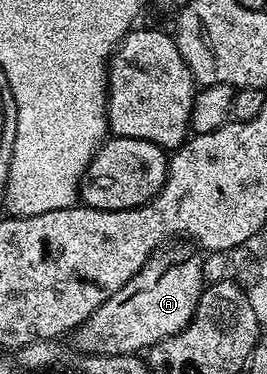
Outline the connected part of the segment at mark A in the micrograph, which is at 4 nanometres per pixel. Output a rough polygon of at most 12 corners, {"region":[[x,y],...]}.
{"region":[[204,265],[173,270],[77,330],[78,351],[139,354],[197,310]]}

